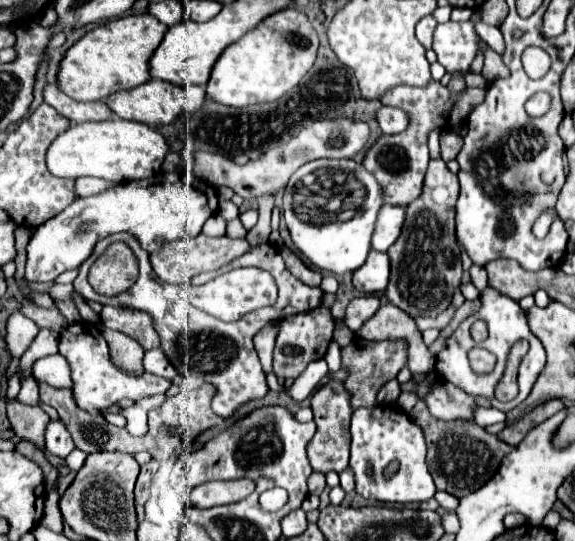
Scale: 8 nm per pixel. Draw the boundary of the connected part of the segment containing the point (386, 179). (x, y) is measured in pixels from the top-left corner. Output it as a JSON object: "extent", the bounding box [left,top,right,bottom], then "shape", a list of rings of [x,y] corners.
{"extent":[362,80,486,206],"shape":[[[432,80],[426,88],[410,88],[410,86],[392,88],[390,92],[386,92],[386,96],[382,96],[384,104],[404,108],[410,114],[410,126],[402,134],[396,134],[396,136],[382,134],[366,150],[362,166],[370,174],[374,174],[374,178],[378,180],[378,184],[382,188],[384,204],[408,206],[412,200],[416,200],[422,194],[422,182],[424,182],[424,174],[426,174],[426,168],[428,168],[428,162],[430,162],[428,134],[436,128],[440,128],[444,132],[450,132],[456,126],[462,126],[468,120],[472,108],[476,108],[484,100],[486,90],[466,88],[462,92],[450,92],[440,82]]]}

